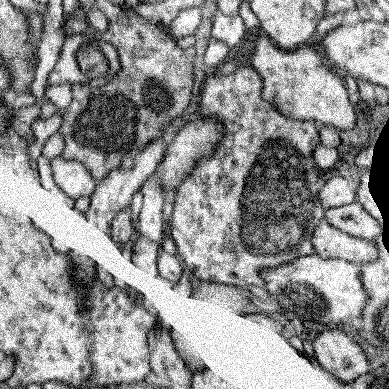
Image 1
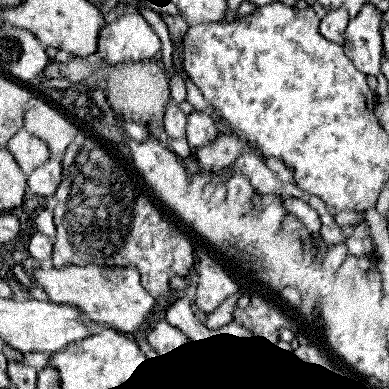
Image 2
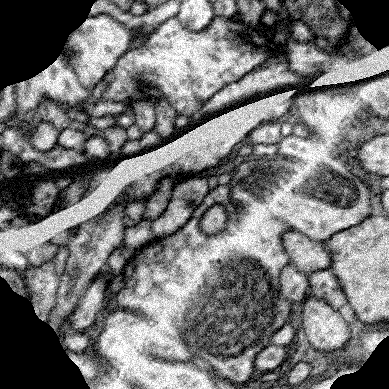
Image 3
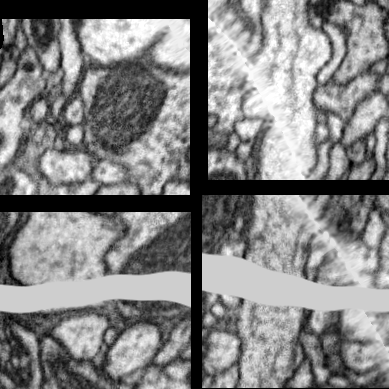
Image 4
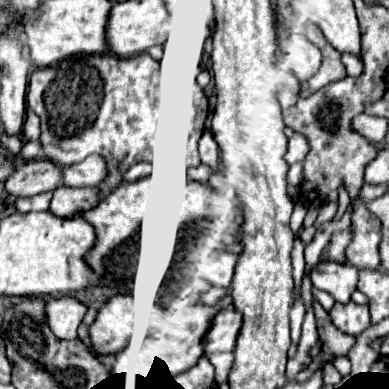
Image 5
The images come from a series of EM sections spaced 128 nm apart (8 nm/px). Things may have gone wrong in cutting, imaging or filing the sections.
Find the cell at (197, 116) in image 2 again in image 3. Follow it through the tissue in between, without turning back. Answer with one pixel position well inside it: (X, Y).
(266, 133)

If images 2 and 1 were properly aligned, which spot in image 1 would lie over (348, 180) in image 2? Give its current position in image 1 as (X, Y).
(0, 222)

